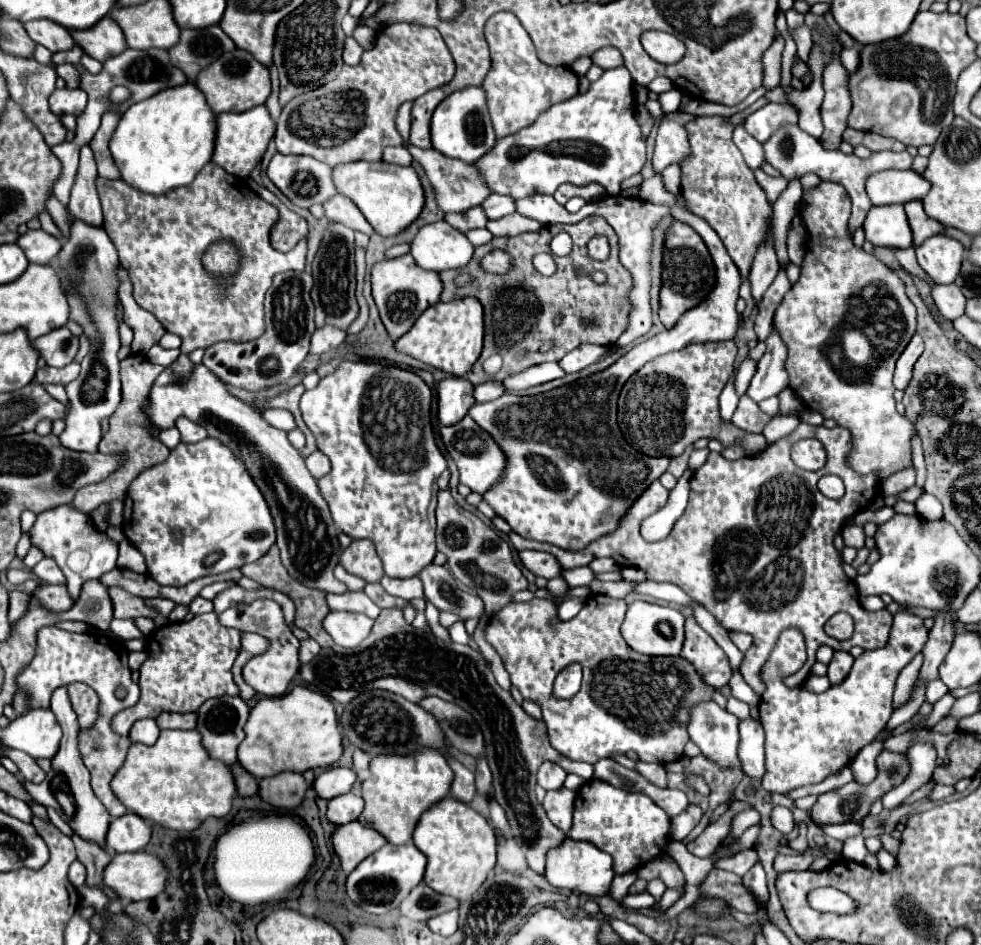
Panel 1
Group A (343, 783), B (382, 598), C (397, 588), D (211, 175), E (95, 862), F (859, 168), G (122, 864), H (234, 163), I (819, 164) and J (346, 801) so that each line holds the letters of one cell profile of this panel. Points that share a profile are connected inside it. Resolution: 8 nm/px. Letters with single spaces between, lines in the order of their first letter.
A
B
C
D
E
F I
G
H
J

